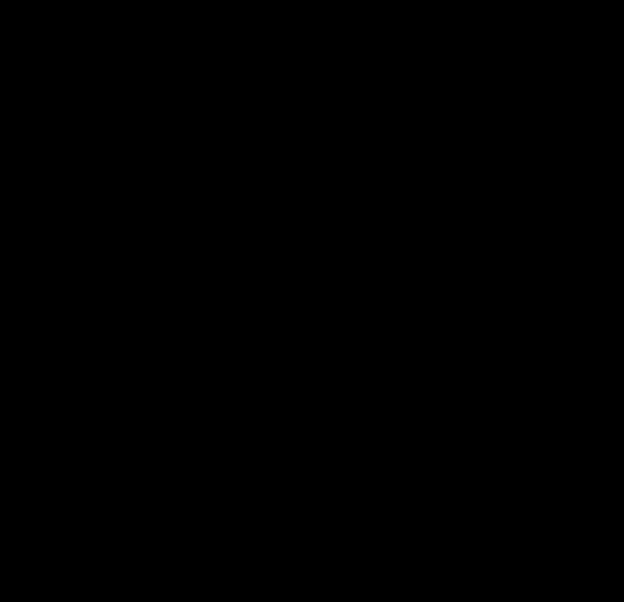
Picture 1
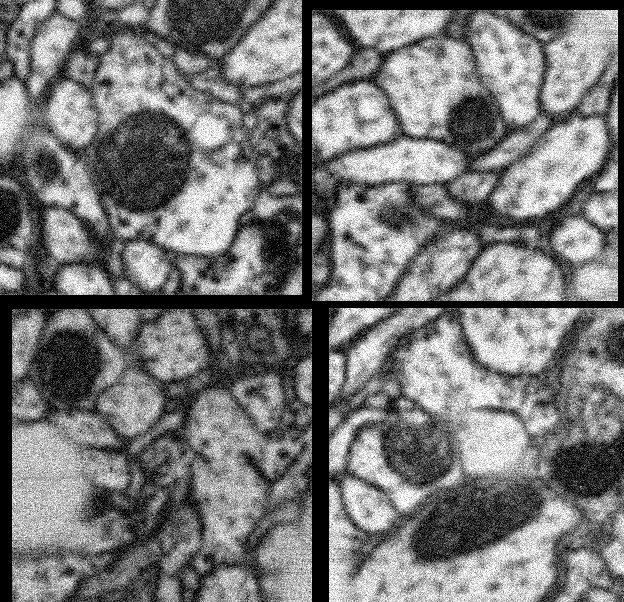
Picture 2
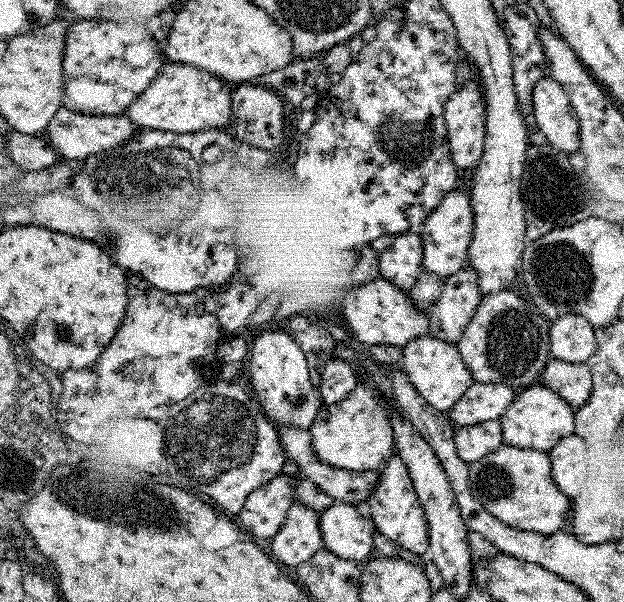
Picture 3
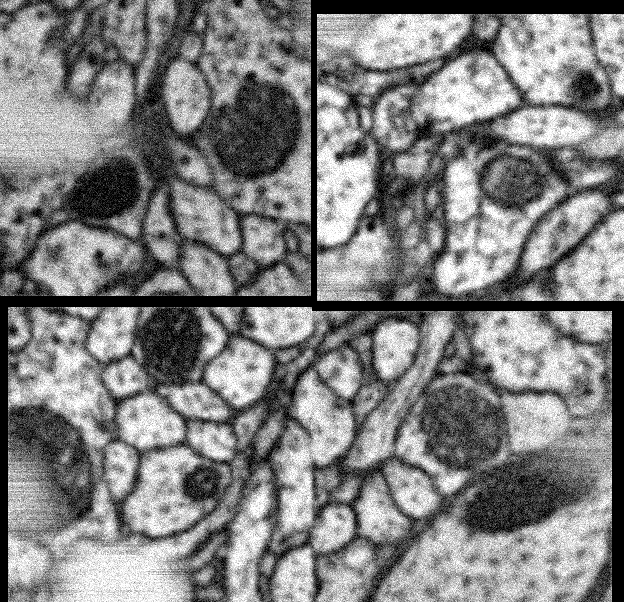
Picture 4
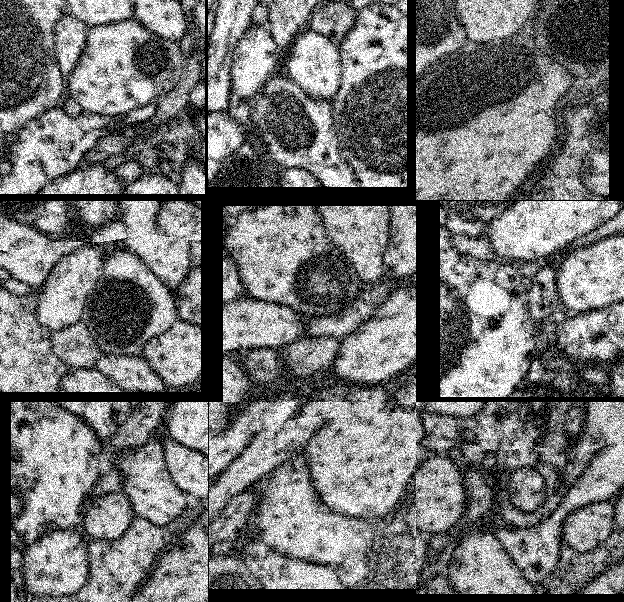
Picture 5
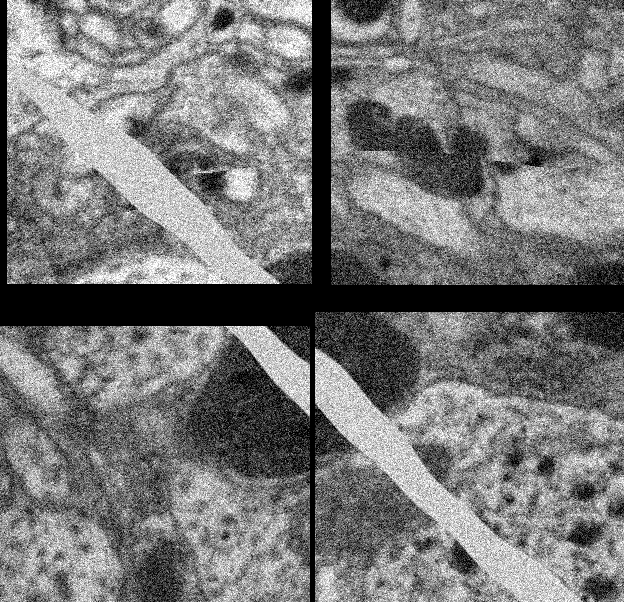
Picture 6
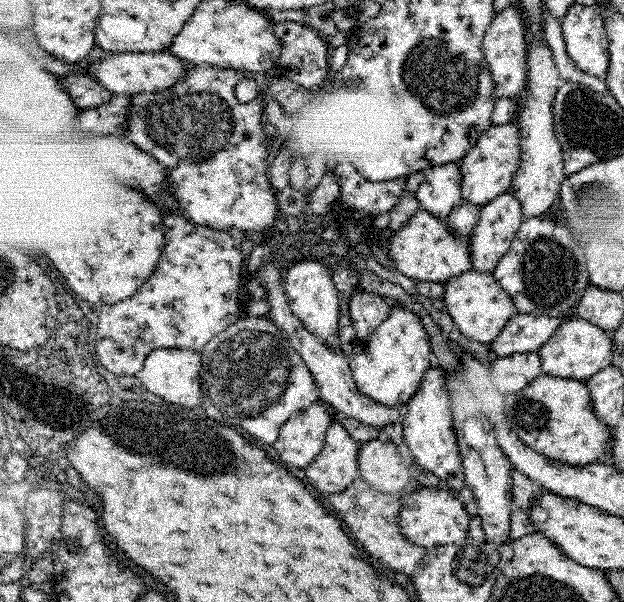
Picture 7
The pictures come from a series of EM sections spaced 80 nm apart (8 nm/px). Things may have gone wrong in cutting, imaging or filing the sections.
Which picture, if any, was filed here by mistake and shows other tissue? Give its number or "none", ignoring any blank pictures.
6

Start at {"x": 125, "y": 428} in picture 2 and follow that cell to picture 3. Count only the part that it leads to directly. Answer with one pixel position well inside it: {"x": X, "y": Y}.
{"x": 435, "y": 368}

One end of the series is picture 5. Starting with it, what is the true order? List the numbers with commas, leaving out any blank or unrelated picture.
5, 2, 4, 7, 3

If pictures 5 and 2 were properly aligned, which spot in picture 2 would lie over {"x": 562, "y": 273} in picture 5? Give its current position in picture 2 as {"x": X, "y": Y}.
{"x": 283, "y": 106}

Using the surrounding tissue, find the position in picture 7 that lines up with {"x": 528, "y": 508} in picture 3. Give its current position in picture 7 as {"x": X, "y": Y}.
{"x": 563, "y": 443}

